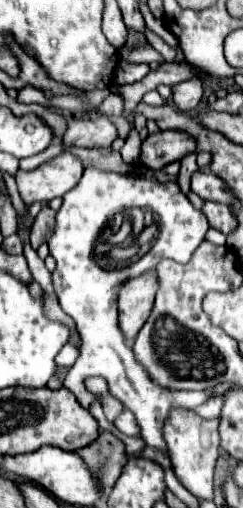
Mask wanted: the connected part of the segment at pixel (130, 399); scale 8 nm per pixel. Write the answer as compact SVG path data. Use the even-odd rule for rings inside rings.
M86 168L78 186L64 194L64 204L56 214L56 228L48 240L50 254L58 264L56 272L52 272L54 292L62 310L72 316L82 336L80 356L70 368L64 384L82 384L82 380L90 376L88 370L120 370L122 402L134 412L138 426L142 428L144 442L148 446L158 446L164 452L166 444L162 440L162 426L170 408L196 408L208 400L208 394L166 390L152 382L146 370L142 370L142 364L134 358L132 348L124 344L124 334L118 328L116 300L120 286L126 280L156 268L162 256L176 262L188 262L198 244L204 240L208 228L206 216L190 204L178 182L160 184L156 180L134 180L116 172ZM128 208L150 208L154 212L158 234L154 236L154 242L150 240L150 248L142 256L136 238L128 242L128 248L104 248L102 244L102 232L110 218Z

